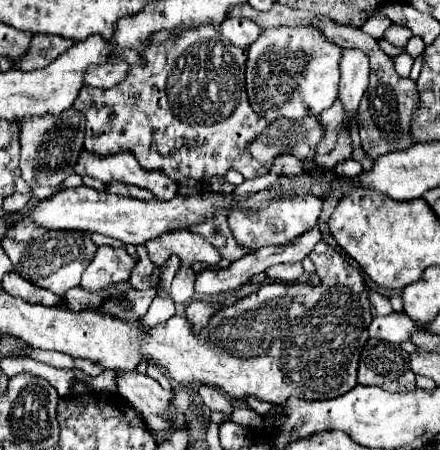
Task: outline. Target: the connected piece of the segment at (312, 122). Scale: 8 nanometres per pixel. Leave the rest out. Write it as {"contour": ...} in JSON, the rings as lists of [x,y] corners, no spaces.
{"contour":[[[305,117],[299,121],[279,119],[271,127],[249,143],[249,151],[259,161],[271,161],[279,153],[291,153],[299,159],[311,159],[315,155],[315,145],[321,141],[321,125],[315,117]]]}

